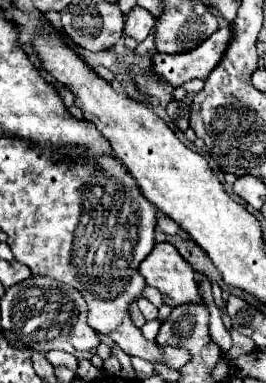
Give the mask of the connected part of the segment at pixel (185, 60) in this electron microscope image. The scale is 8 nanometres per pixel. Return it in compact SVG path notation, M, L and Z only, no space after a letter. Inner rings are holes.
M230 27L218 29L200 47L180 55L152 55L152 73L158 81L172 85L174 89L190 79L206 79L216 67L230 39Z

